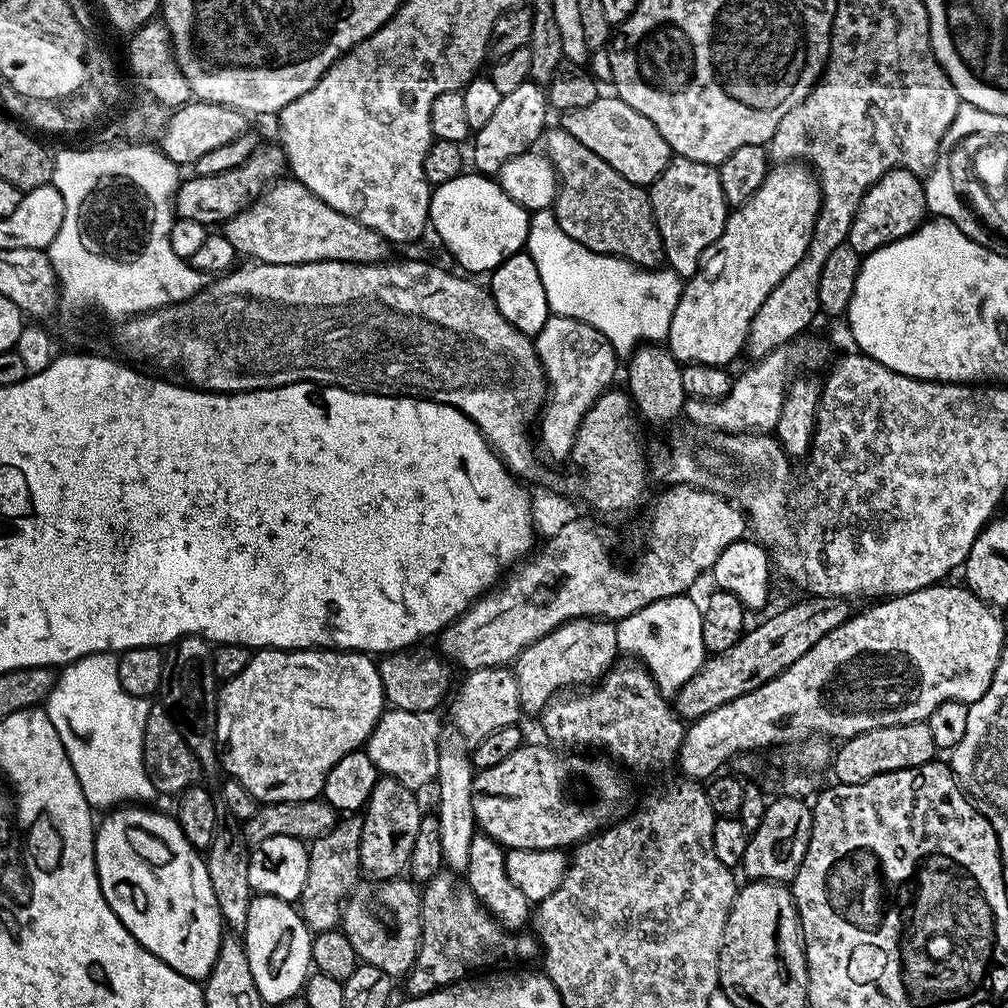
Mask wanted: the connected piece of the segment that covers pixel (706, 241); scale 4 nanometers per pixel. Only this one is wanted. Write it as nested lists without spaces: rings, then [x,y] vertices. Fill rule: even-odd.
[[[673,159],[650,185],[648,200],[652,203],[654,222],[662,238],[667,267],[681,278],[693,276],[702,254],[722,234],[728,220],[730,206],[722,194],[719,171],[711,164]]]

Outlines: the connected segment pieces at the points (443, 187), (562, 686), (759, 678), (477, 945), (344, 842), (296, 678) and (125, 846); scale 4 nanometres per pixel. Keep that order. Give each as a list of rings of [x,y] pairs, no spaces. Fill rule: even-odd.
[[[461,174],[452,181],[448,181],[445,184],[437,184],[432,188],[432,201],[430,202],[430,210],[428,211],[428,219],[430,221],[431,231],[437,232],[440,235],[440,240],[442,243],[448,247],[448,252],[461,264],[463,271],[468,274],[476,274],[472,272],[484,272],[484,274],[491,274],[494,269],[497,268],[502,262],[506,262],[506,258],[510,258],[514,253],[521,251],[528,243],[528,221],[530,219],[530,212],[519,205],[510,195],[506,194],[506,191],[500,188],[499,184],[491,175],[488,174]]]
[[[571,620],[558,626],[550,634],[538,638],[514,661],[514,671],[518,682],[518,698],[525,713],[539,714],[549,700],[563,693],[571,684],[592,686],[603,680],[609,668],[617,663],[618,634],[616,624],[610,620]]]
[[[812,596],[800,600],[790,608],[773,614],[769,620],[747,629],[740,641],[730,650],[709,655],[704,664],[692,678],[674,695],[674,711],[677,716],[688,722],[695,722],[706,714],[718,710],[726,702],[747,692],[758,690],[770,682],[780,672],[798,662],[814,642],[818,642],[830,630],[842,626],[853,615],[849,601],[842,596]]]
[[[442,870],[423,885],[420,917],[420,949],[406,977],[409,997],[437,992],[439,988],[446,988],[481,970],[496,970],[511,965],[508,963],[515,956],[520,960],[532,960],[541,955],[539,939],[531,931],[521,930],[513,935],[503,928],[481,906],[467,883],[452,870]]]
[[[348,814],[337,819],[336,824],[326,835],[311,841],[308,850],[306,886],[302,886],[302,894],[298,901],[299,914],[311,933],[325,932],[339,925],[344,901],[348,899],[348,893],[362,876],[361,842],[362,819],[356,814]]]
[[[262,648],[250,658],[246,670],[234,678],[223,681],[216,698],[216,747],[218,749],[218,764],[225,768],[227,775],[233,780],[242,782],[246,790],[260,804],[274,802],[302,802],[317,799],[323,793],[326,774],[348,752],[363,749],[368,742],[368,736],[374,730],[378,718],[386,711],[386,701],[382,690],[382,678],[377,661],[371,655],[347,650],[285,650],[283,648]]]
[[[124,806],[113,811],[116,812],[113,816],[106,817],[102,822],[99,821],[96,829],[96,873],[98,874],[98,882],[102,886],[102,894],[110,906],[110,910],[114,910],[114,914],[118,914],[122,926],[126,926],[126,930],[130,930],[130,934],[143,948],[150,950],[150,954],[154,954],[162,962],[166,962],[166,966],[178,970],[178,974],[197,982],[203,982],[207,980],[210,970],[218,958],[220,942],[226,935],[226,925],[220,917],[218,901],[214,898],[214,890],[210,887],[210,874],[204,865],[204,856],[192,847],[192,843],[186,838],[186,834],[182,834],[178,821],[169,813],[167,816],[164,812],[147,812],[144,808],[147,807]]]

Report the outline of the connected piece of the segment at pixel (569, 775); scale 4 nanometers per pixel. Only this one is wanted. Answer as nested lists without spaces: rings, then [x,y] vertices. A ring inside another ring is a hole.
[[[525,742],[518,750],[514,750],[514,754],[510,754],[510,758],[506,758],[506,762],[481,768],[472,777],[474,818],[479,831],[494,838],[505,849],[568,850],[581,840],[595,836],[597,832],[615,824],[629,811],[628,780],[623,776],[625,773],[611,759],[591,760],[588,756],[555,756],[551,752],[553,749],[547,743],[544,744]]]

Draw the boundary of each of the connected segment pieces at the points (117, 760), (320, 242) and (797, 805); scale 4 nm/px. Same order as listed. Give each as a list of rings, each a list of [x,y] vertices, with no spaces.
[[[95,652],[89,656],[83,656],[80,660],[75,660],[73,664],[63,665],[59,669],[56,684],[52,687],[52,692],[48,695],[46,701],[46,711],[50,722],[54,722],[54,730],[58,730],[58,738],[62,742],[64,753],[67,754],[74,766],[74,774],[78,774],[78,782],[82,786],[82,794],[86,794],[86,802],[88,804],[93,806],[99,806],[99,804],[116,804],[112,806],[120,806],[125,802],[148,802],[144,800],[157,799],[158,793],[156,787],[150,782],[150,778],[144,769],[144,727],[146,726],[149,707],[150,704],[147,699],[139,696],[131,696],[130,694],[126,694],[126,690],[122,690],[122,682],[118,682],[118,659],[113,653]]]
[[[284,178],[267,188],[248,207],[241,210],[228,223],[223,225],[222,231],[226,238],[230,238],[230,246],[241,256],[261,264],[309,264],[319,260],[345,260],[351,264],[375,264],[383,261],[390,251],[388,241],[383,240],[374,230],[362,226],[362,222],[354,222],[346,214],[334,210],[334,206],[326,206],[322,198],[318,198],[306,186],[302,186],[295,178]]]
[[[780,794],[777,800],[769,799],[758,830],[749,835],[742,872],[748,875],[749,881],[790,882],[796,877],[798,866],[802,866],[811,833],[812,809],[807,799],[787,794]]]

